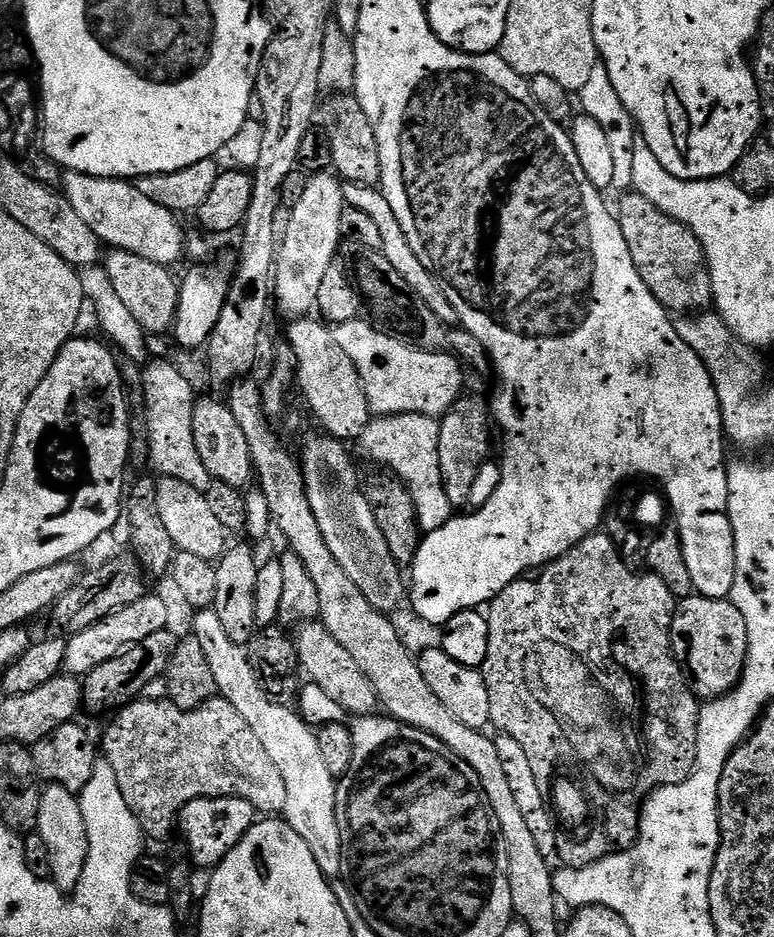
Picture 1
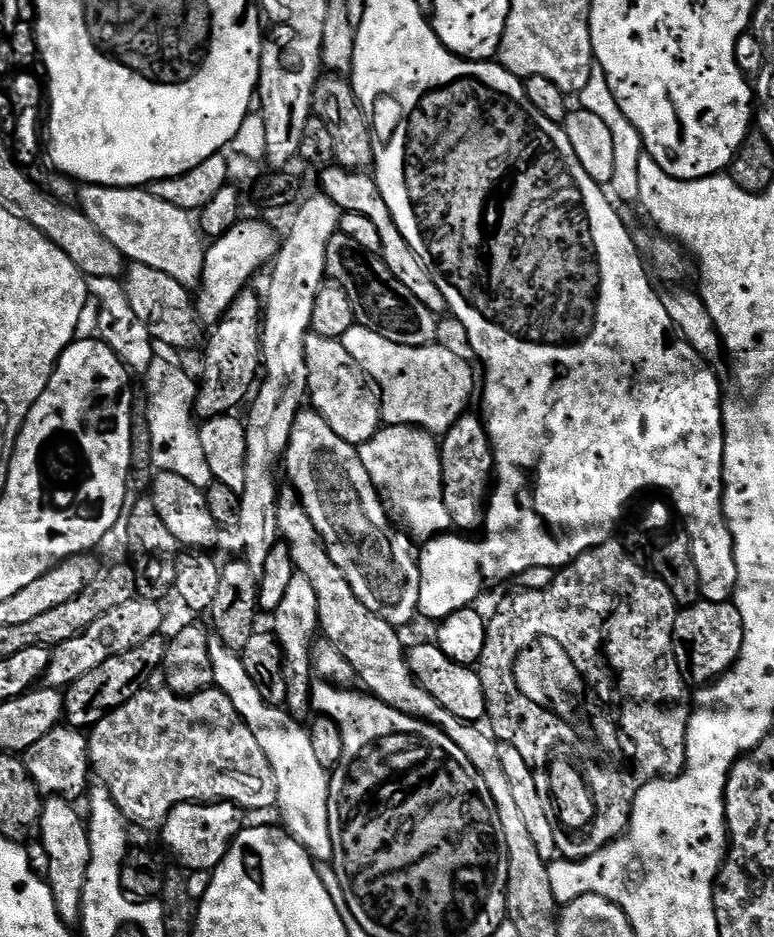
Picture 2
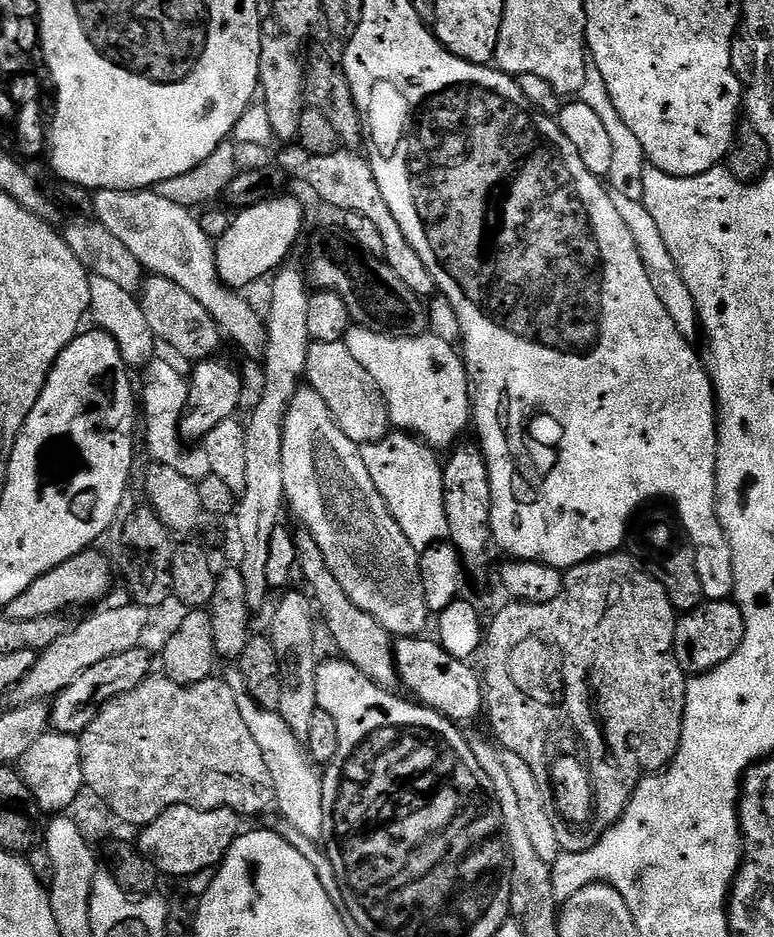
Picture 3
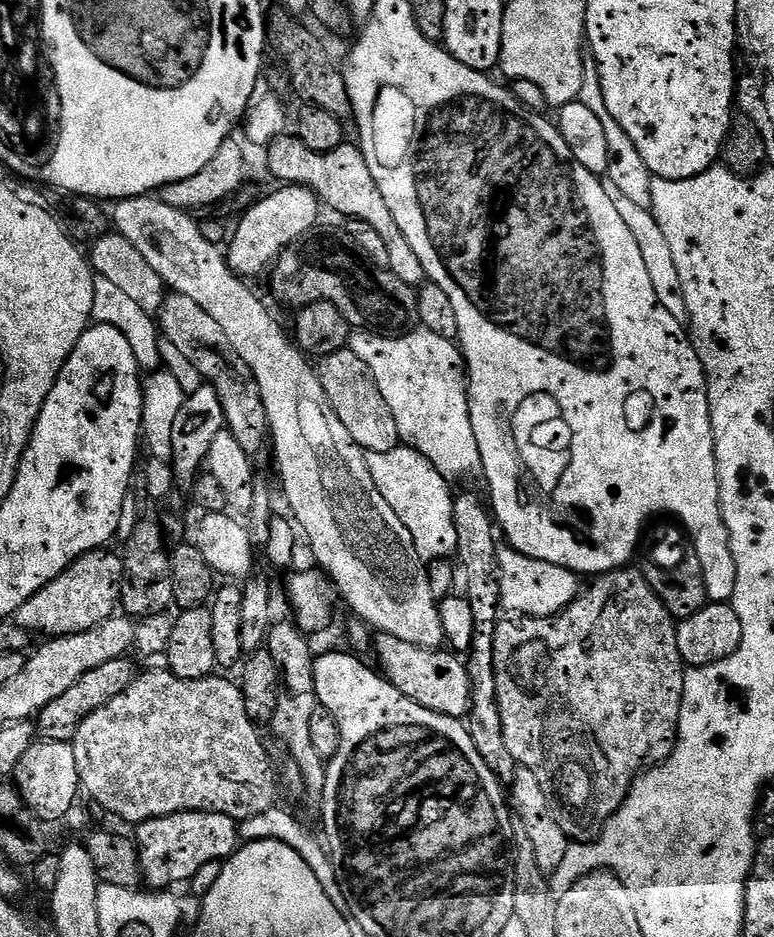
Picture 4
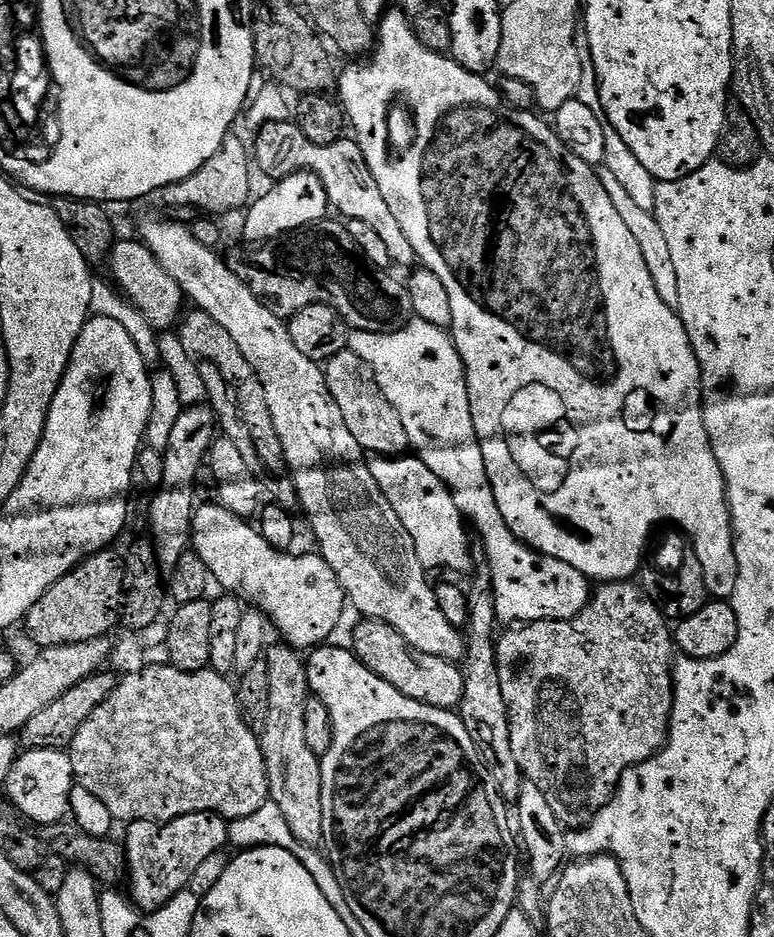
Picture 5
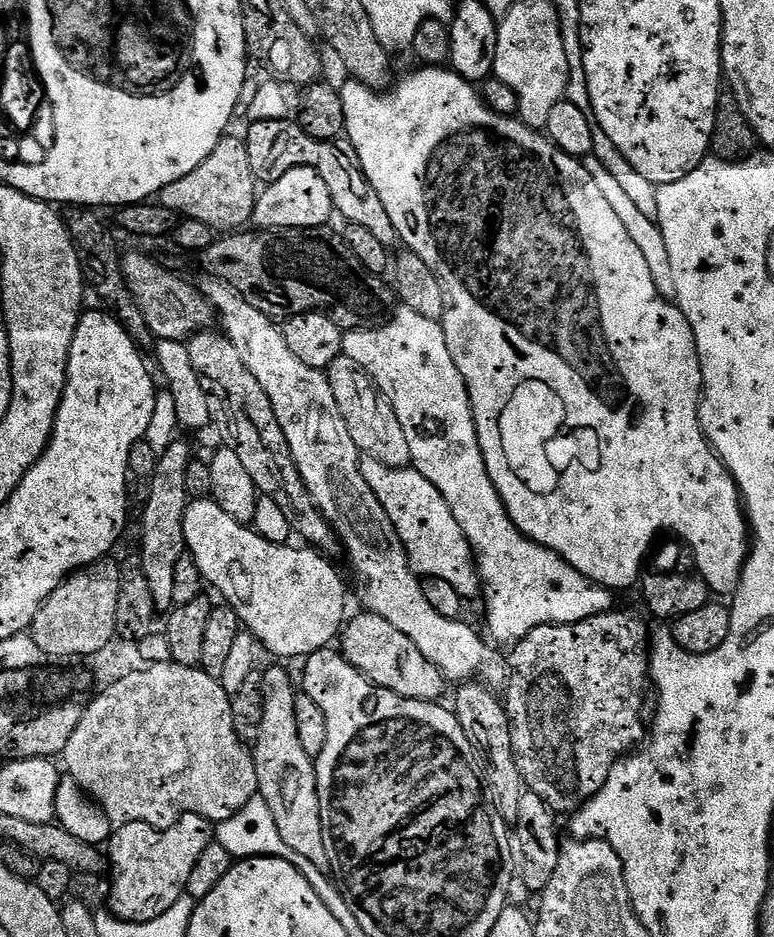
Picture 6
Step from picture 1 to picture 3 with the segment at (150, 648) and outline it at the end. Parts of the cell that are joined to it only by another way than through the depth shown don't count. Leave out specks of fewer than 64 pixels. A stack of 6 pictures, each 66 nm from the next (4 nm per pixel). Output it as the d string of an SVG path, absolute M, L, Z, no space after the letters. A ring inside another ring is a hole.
M141 646L122 650L122 654L114 654L114 658L106 658L106 662L98 662L98 666L90 666L90 670L86 670L78 679L70 682L70 686L58 693L51 701L51 731L61 732L64 736L79 737L115 696L130 694L130 690L134 690L143 680L153 675L152 656L146 648Z

